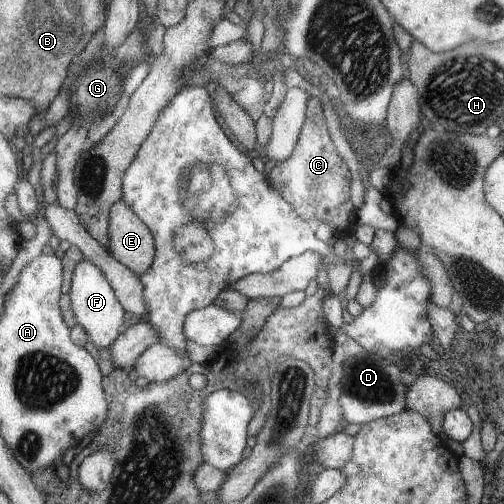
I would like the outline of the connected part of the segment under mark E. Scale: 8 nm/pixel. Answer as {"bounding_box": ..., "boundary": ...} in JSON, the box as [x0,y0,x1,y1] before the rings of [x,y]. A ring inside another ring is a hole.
{"bounding_box":[109,200,155,276],"boundary":[[[126,200],[114,205],[109,248],[122,264],[135,270],[138,276],[146,273],[154,261],[155,237]]]}

